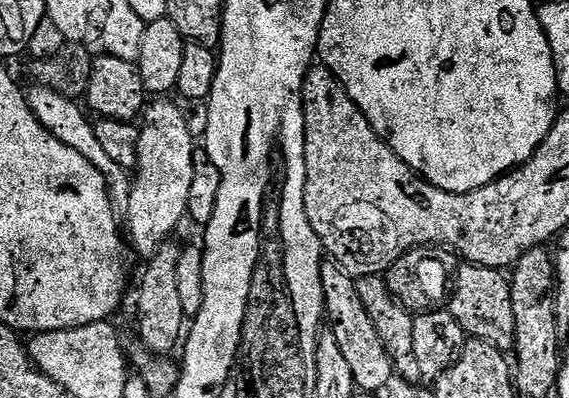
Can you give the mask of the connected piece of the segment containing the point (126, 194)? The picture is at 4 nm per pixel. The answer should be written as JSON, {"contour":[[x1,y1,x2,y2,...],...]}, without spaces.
{"contour":[[39,85,32,87,31,90,27,90,26,97,27,104,30,105,30,109,36,119,52,136,58,138,58,141,62,141,64,145,77,150,78,153,82,154,86,160,90,161,102,173,107,183,111,207,118,217,126,216,133,182,131,174,127,168,118,165,116,161,111,160,107,156,107,152,103,151,103,146,99,143,98,137,94,133,93,122,87,119,80,107,81,104,77,100,66,98,56,90,50,90,48,87,41,87]]}

